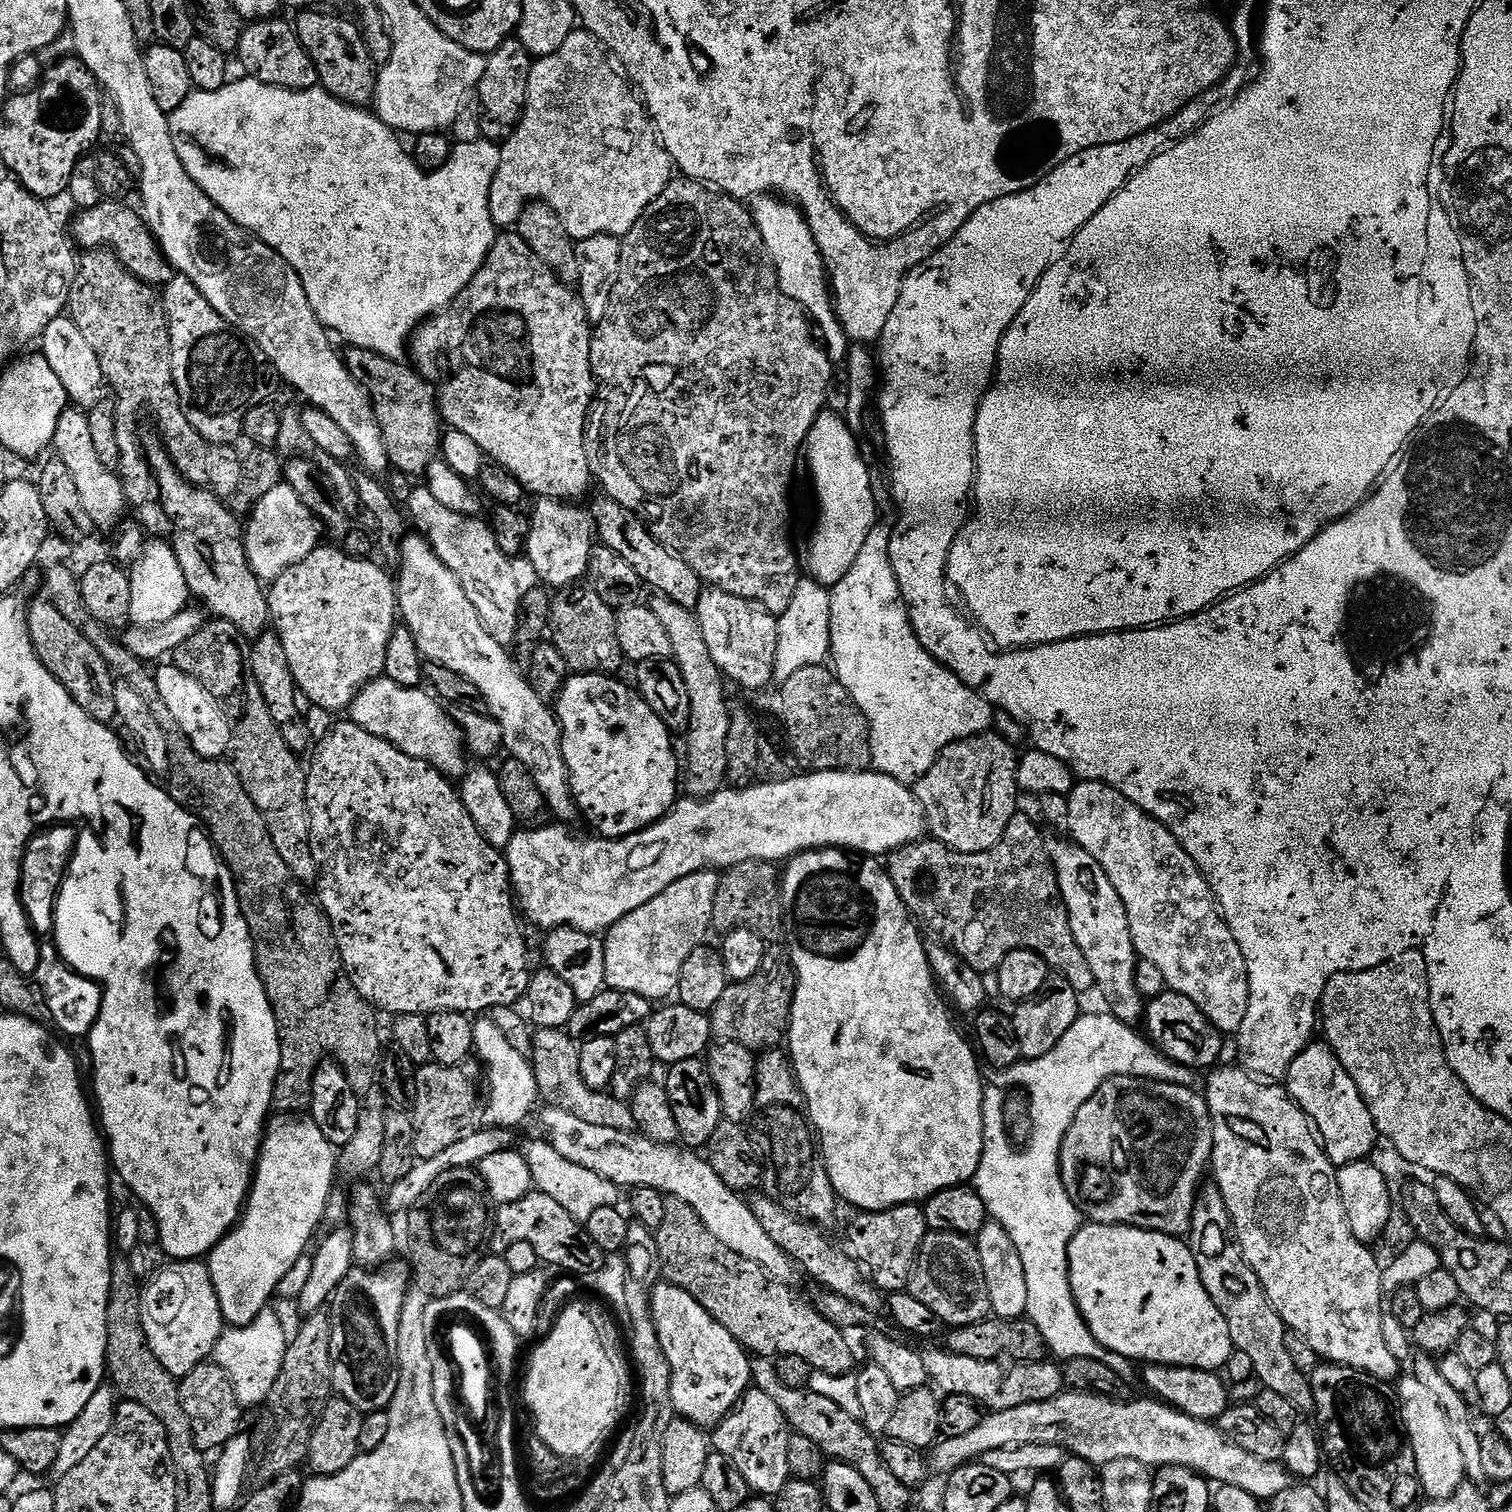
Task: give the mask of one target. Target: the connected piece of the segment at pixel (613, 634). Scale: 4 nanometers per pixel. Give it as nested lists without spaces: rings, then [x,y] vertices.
[[[573,584],[570,588],[559,589],[552,596],[551,636],[551,643],[573,673],[616,674],[620,667],[625,667],[622,645],[618,642],[616,612],[613,605],[607,604],[591,586]]]

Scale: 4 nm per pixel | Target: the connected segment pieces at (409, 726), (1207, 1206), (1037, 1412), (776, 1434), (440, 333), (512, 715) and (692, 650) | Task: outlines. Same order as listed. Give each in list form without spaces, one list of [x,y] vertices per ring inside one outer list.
[[[387,678],[373,680],[353,702],[350,709],[351,723],[390,742],[402,750],[402,754],[410,754],[410,758],[418,758],[434,766],[443,776],[463,777],[466,772],[466,745],[461,729],[452,725],[448,717],[449,709],[431,691],[424,691],[423,687],[398,686],[398,682]]]
[[[1208,1182],[1205,1188],[1203,1185],[1199,1189],[1192,1215],[1192,1230],[1186,1237],[1202,1286],[1206,1294],[1210,1294],[1214,1306],[1222,1310],[1226,1326],[1230,1326],[1233,1349],[1247,1354],[1254,1361],[1255,1379],[1261,1380],[1267,1391],[1278,1394],[1278,1398],[1295,1408],[1297,1413],[1311,1413],[1312,1385],[1309,1377],[1298,1370],[1298,1366],[1294,1366],[1294,1358],[1290,1358],[1290,1350],[1286,1350],[1286,1329],[1282,1318],[1269,1304],[1254,1270],[1234,1243],[1232,1231],[1232,1215],[1226,1210],[1226,1202],[1218,1186]]]
[[[1063,1390],[1056,1397],[1044,1402],[1030,1402],[1028,1405],[1015,1406],[1014,1409],[1001,1412],[989,1411],[982,1422],[974,1430],[962,1434],[962,1438],[944,1438],[931,1449],[930,1464],[943,1474],[951,1474],[964,1464],[979,1461],[990,1450],[1002,1450],[1002,1446],[1018,1446],[1019,1444],[1059,1444],[1071,1455],[1080,1456],[1086,1462],[1103,1466],[1110,1462],[1118,1462],[1118,1458],[1134,1458],[1134,1462],[1142,1462],[1153,1469],[1189,1468],[1192,1472],[1204,1477],[1213,1485],[1238,1486],[1238,1490],[1246,1490],[1255,1500],[1267,1502],[1274,1494],[1282,1494],[1294,1482],[1294,1477],[1284,1468],[1283,1463],[1262,1461],[1235,1444],[1230,1437],[1224,1435],[1215,1423],[1198,1418],[1190,1418],[1190,1414],[1182,1414],[1155,1398],[1148,1400],[1132,1400],[1129,1404],[1119,1404],[1116,1400],[1107,1400],[1104,1396],[1095,1396],[1095,1391],[1073,1392]]]
[[[753,1386],[745,1392],[736,1409],[716,1425],[710,1444],[715,1451],[730,1458],[734,1466],[738,1466],[738,1474],[746,1478],[753,1493],[764,1498],[775,1498],[791,1477],[787,1457],[789,1435],[788,1419],[782,1410],[778,1410],[778,1404],[761,1388]]]
[[[508,230],[497,235],[494,246],[486,258],[486,262],[474,274],[474,278],[458,294],[458,298],[443,312],[431,317],[416,329],[410,341],[410,354],[417,372],[434,386],[438,397],[438,411],[443,423],[449,429],[467,434],[474,438],[478,446],[484,451],[485,457],[493,464],[500,464],[518,482],[522,482],[525,493],[541,500],[556,500],[559,502],[580,502],[588,492],[592,480],[594,484],[594,464],[590,459],[590,448],[584,445],[584,428],[589,427],[592,401],[594,399],[594,365],[592,363],[592,341],[594,339],[594,325],[588,319],[584,304],[580,300],[575,287],[564,284],[556,278],[547,266],[530,250],[530,246],[520,237],[519,231]]]
[[[408,534],[400,541],[398,616],[403,627],[414,634],[425,661],[446,666],[474,682],[484,695],[487,715],[502,726],[504,748],[511,759],[522,762],[538,782],[553,817],[560,822],[577,819],[578,809],[568,785],[566,762],[562,758],[560,721],[555,711],[527,680],[513,653],[491,637],[458,578],[438,559],[423,535]]]
[[[659,594],[651,598],[652,612],[658,614],[658,622],[666,626],[672,647],[672,660],[678,666],[690,694],[690,722],[683,737],[684,752],[682,748],[682,788],[692,798],[712,796],[725,787],[728,779],[725,752],[731,714],[728,692],[724,689],[726,677],[718,670],[714,658],[710,658],[710,649],[706,646],[706,638],[702,638],[700,618],[695,611],[678,606],[678,602]]]

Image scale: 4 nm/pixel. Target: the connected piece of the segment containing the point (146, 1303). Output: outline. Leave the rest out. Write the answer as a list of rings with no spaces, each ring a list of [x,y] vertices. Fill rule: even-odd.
[[[195,1260],[168,1262],[149,1284],[147,1281],[143,1293],[142,1326],[154,1358],[158,1358],[172,1376],[188,1376],[194,1366],[205,1363],[213,1355],[226,1329],[207,1263]]]

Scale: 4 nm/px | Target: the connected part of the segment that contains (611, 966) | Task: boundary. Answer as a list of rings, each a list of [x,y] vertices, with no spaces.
[[[716,870],[690,874],[609,928],[603,937],[607,987],[614,992],[642,994],[653,1002],[667,1001],[667,996],[676,992],[686,958],[707,941],[720,878]]]

